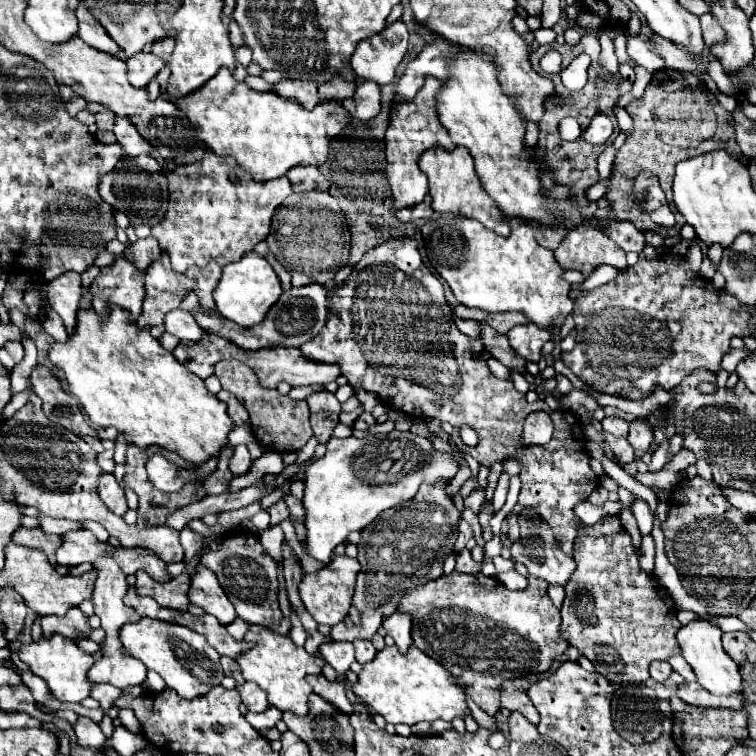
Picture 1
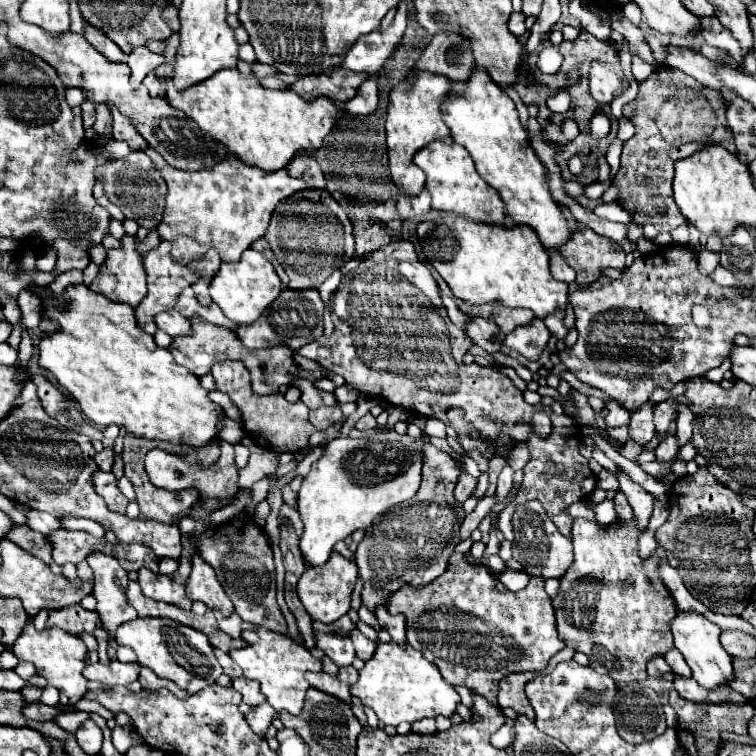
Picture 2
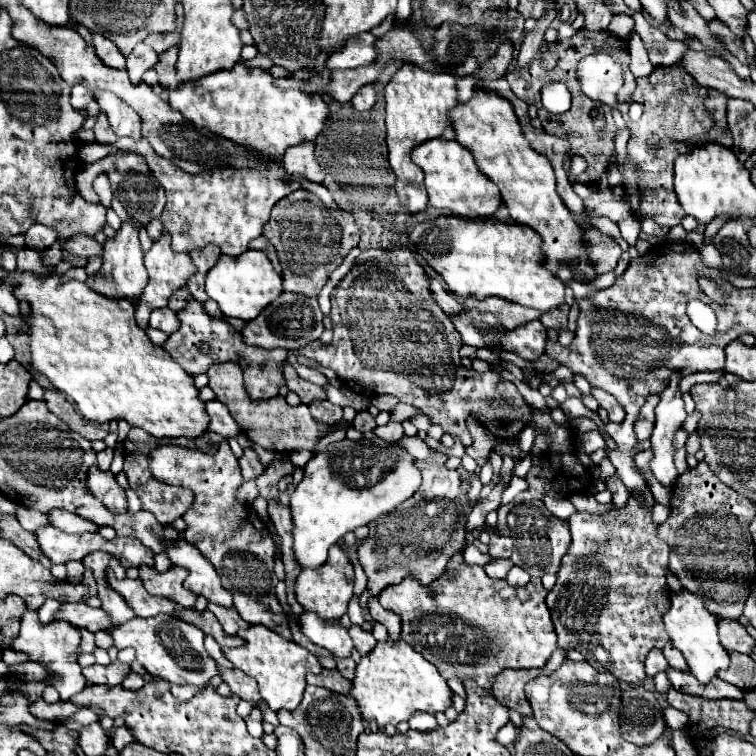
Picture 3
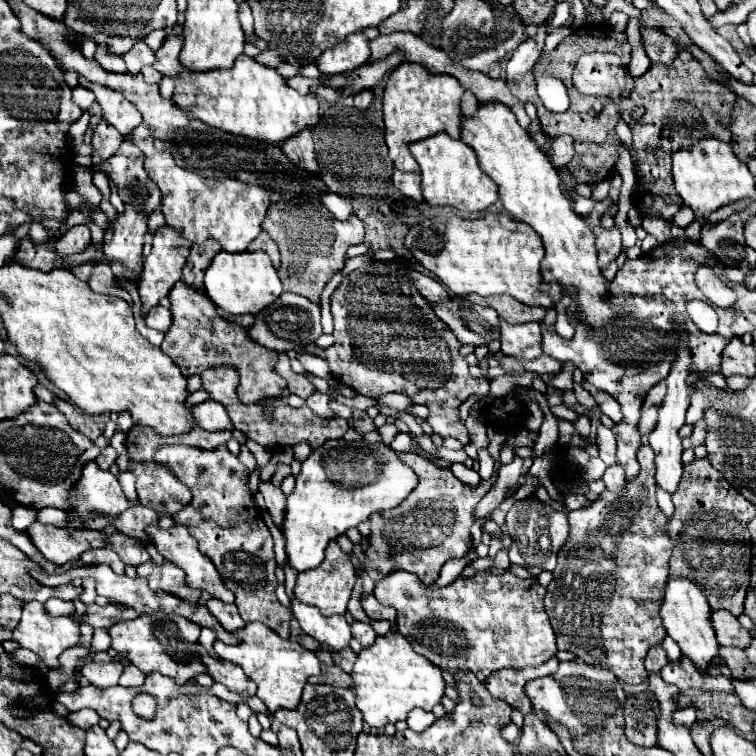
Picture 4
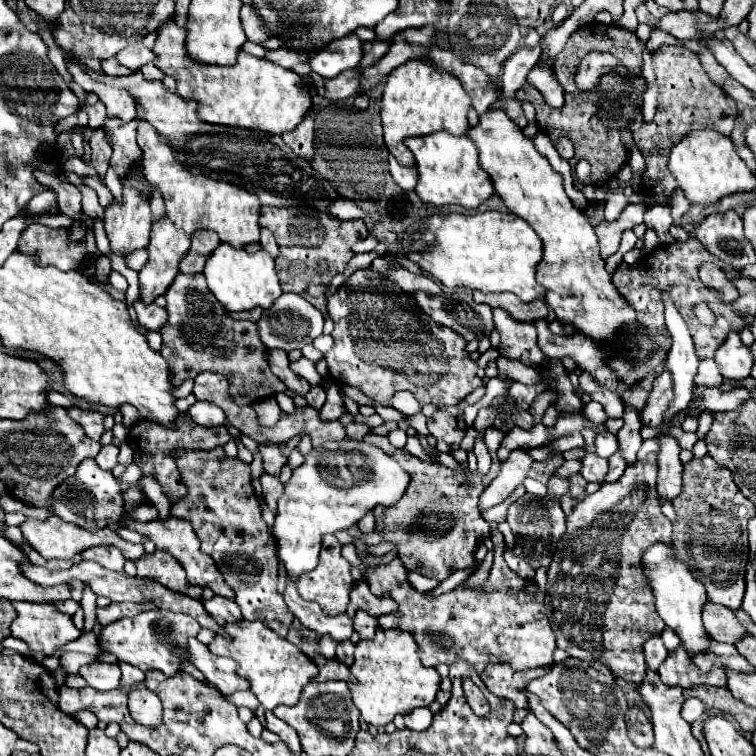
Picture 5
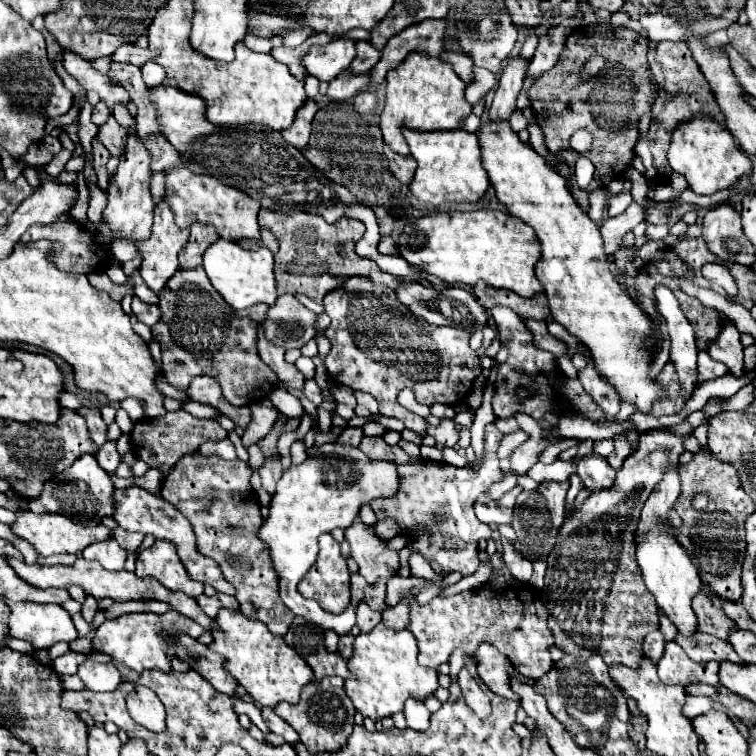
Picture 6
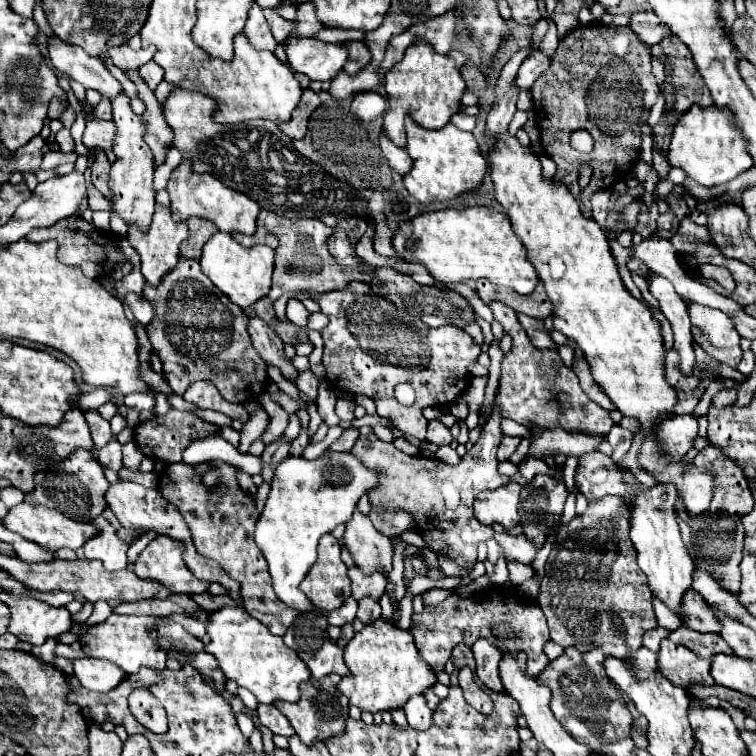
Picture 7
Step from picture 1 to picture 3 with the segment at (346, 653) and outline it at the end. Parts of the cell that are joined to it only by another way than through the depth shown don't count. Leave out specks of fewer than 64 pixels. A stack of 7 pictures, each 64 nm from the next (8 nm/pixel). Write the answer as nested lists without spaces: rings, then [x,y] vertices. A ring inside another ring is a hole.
[[[304,610],[300,614],[300,628],[314,644],[328,648],[338,658],[350,656],[354,648],[348,628],[344,628],[338,620],[320,620],[314,612]]]

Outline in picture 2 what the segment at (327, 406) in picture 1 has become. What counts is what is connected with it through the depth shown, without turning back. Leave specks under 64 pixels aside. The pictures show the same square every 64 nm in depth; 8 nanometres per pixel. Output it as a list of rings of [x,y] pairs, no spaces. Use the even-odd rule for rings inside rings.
[[[296,378],[292,380],[290,386],[296,386],[300,392],[302,392],[302,402],[308,406],[308,408],[318,408],[322,404],[336,404],[336,398],[334,394],[330,392],[324,392],[324,390],[318,390],[310,380],[304,380],[304,378]]]

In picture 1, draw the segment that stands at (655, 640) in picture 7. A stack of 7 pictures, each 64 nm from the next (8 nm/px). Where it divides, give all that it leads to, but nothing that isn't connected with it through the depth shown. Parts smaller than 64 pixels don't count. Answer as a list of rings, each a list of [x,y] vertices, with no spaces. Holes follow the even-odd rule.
[[[656,662],[656,664],[652,664],[652,668],[650,668],[650,676],[652,676],[656,682],[666,682],[670,674],[672,674],[672,668],[670,668],[668,662]]]

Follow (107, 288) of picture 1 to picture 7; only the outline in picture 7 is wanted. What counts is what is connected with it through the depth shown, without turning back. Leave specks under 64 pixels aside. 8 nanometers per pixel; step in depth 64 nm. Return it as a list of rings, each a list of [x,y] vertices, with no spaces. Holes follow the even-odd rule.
[[[120,92],[120,96],[114,96],[112,100],[112,114],[116,124],[116,136],[112,144],[112,152],[116,154],[116,162],[110,170],[110,190],[112,190],[112,210],[126,222],[126,224],[138,224],[142,232],[148,230],[154,214],[154,188],[152,188],[152,176],[154,176],[154,156],[150,146],[144,142],[146,124],[138,114],[130,108],[130,96],[126,92]]]

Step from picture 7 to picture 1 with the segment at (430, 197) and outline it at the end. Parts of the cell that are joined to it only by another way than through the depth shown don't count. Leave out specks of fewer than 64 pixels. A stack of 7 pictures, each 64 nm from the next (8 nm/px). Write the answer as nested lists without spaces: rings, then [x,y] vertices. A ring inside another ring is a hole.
[[[456,146],[454,150],[444,150],[444,148],[430,148],[424,152],[418,160],[420,170],[428,176],[428,192],[432,196],[432,208],[438,214],[454,214],[454,216],[464,216],[464,218],[476,218],[482,222],[486,228],[492,228],[500,236],[508,236],[508,218],[492,204],[492,198],[480,188],[480,180],[474,172],[472,156],[468,156],[464,146]]]

